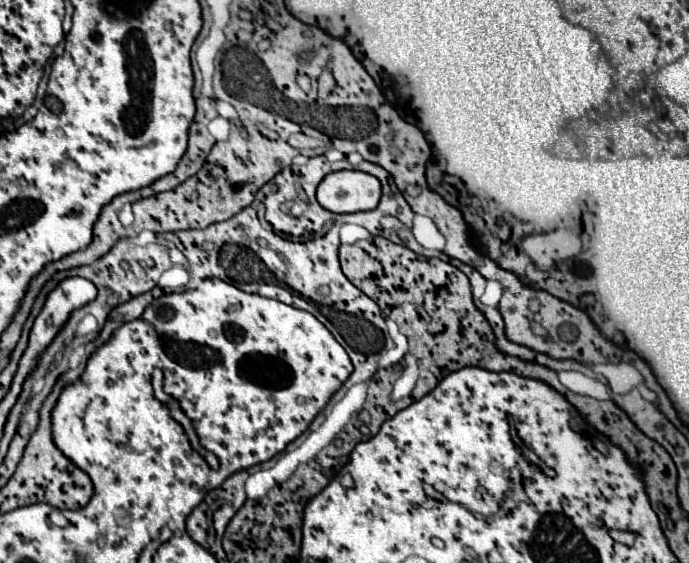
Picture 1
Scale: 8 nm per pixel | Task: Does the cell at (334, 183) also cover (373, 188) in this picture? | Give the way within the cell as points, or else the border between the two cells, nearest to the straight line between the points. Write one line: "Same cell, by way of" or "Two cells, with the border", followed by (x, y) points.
Same cell, by way of (353, 184)

